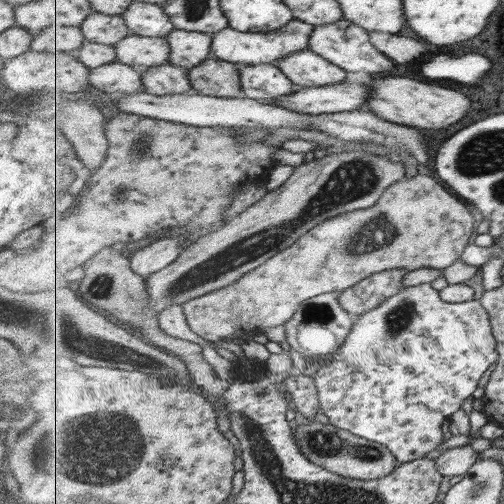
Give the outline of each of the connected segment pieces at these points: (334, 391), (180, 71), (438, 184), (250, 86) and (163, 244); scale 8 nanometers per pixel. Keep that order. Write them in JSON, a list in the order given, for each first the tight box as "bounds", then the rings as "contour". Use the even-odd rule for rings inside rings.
[{"bounds":[314,283,499,463],"contour":[[[422,283],[405,287],[399,293],[385,300],[384,303],[381,303],[379,307],[356,318],[351,333],[345,339],[345,343],[335,353],[331,354],[329,361],[323,363],[314,376],[315,383],[317,383],[317,388],[319,389],[321,412],[328,417],[330,424],[356,436],[361,436],[366,440],[384,445],[389,448],[389,451],[400,463],[406,463],[407,461],[419,460],[427,456],[429,452],[437,450],[445,442],[445,432],[441,432],[445,420],[450,421],[452,416],[461,410],[467,398],[476,398],[481,394],[478,387],[479,380],[497,362],[499,362],[499,352],[497,352],[497,342],[493,334],[492,321],[488,309],[485,308],[484,304],[481,304],[480,299],[450,303],[440,297],[440,291],[435,290],[431,283]]]},{"bounds":[141,62,194,95],"contour":[[[171,62],[162,66],[141,69],[145,91],[155,95],[173,95],[194,92],[187,70]]]},{"bounds":[183,174,475,342],"contour":[[[421,174],[421,176],[414,176],[408,179],[404,178],[403,180],[395,183],[395,186],[389,187],[388,190],[381,195],[381,198],[377,201],[375,206],[345,212],[345,214],[341,214],[341,216],[335,216],[335,218],[329,218],[329,220],[321,222],[319,226],[313,228],[313,232],[309,232],[309,234],[307,234],[307,238],[303,236],[303,238],[301,238],[295,246],[291,246],[287,252],[281,252],[279,256],[275,256],[275,258],[273,258],[273,264],[263,264],[263,266],[259,266],[257,270],[249,272],[249,276],[245,276],[245,280],[239,280],[239,282],[237,282],[237,286],[233,286],[233,288],[225,288],[225,290],[221,290],[221,292],[211,292],[209,296],[203,295],[183,303],[184,313],[191,330],[209,342],[217,342],[229,337],[253,340],[253,334],[263,334],[263,332],[265,332],[265,329],[263,328],[279,325],[287,326],[289,319],[292,319],[293,315],[300,310],[301,303],[319,296],[319,294],[335,291],[343,292],[344,290],[349,289],[349,287],[353,287],[355,284],[360,283],[361,280],[369,278],[371,275],[387,270],[393,270],[393,268],[407,268],[407,270],[437,268],[437,270],[444,270],[445,268],[452,267],[457,260],[462,258],[465,249],[467,249],[469,242],[471,242],[471,236],[473,236],[474,230],[475,220],[473,220],[473,216],[471,215],[469,203],[465,202],[460,196],[452,192],[438,176]]]},{"bounds":[239,65,299,104],"contour":[[[244,65],[239,70],[244,96],[265,104],[275,104],[275,99],[299,88],[276,65]]]},{"bounds":[130,238,183,279],"contour":[[[179,238],[161,240],[134,253],[130,259],[131,268],[133,272],[147,279],[167,268],[169,264],[173,264],[179,258],[181,250],[183,250],[183,242]]]}]

